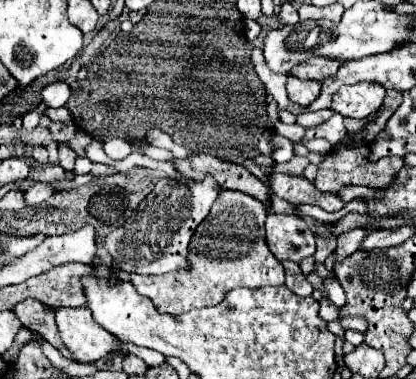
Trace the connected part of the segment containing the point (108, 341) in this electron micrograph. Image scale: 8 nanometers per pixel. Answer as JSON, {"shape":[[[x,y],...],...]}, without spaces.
{"shape":[[[59,307],[55,311],[55,321],[61,341],[79,363],[93,363],[111,353],[121,353],[121,339],[95,323],[89,307]]]}

